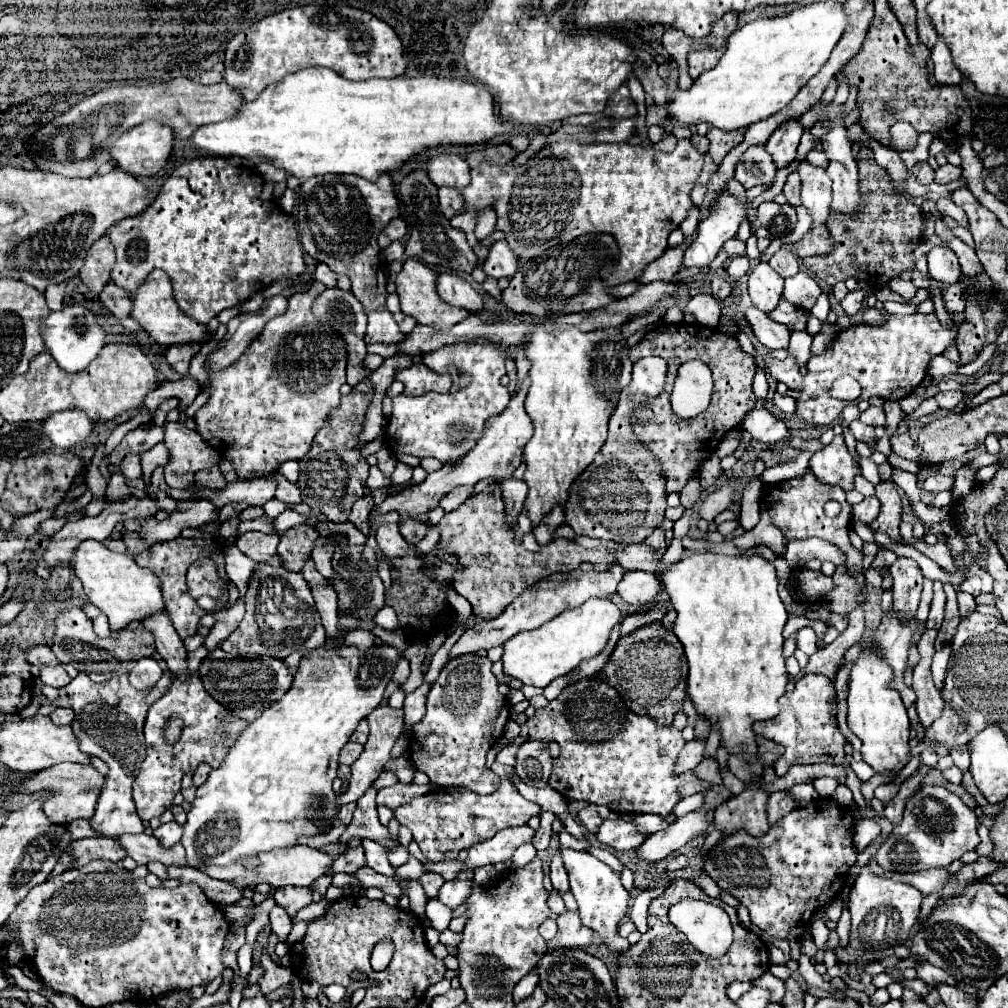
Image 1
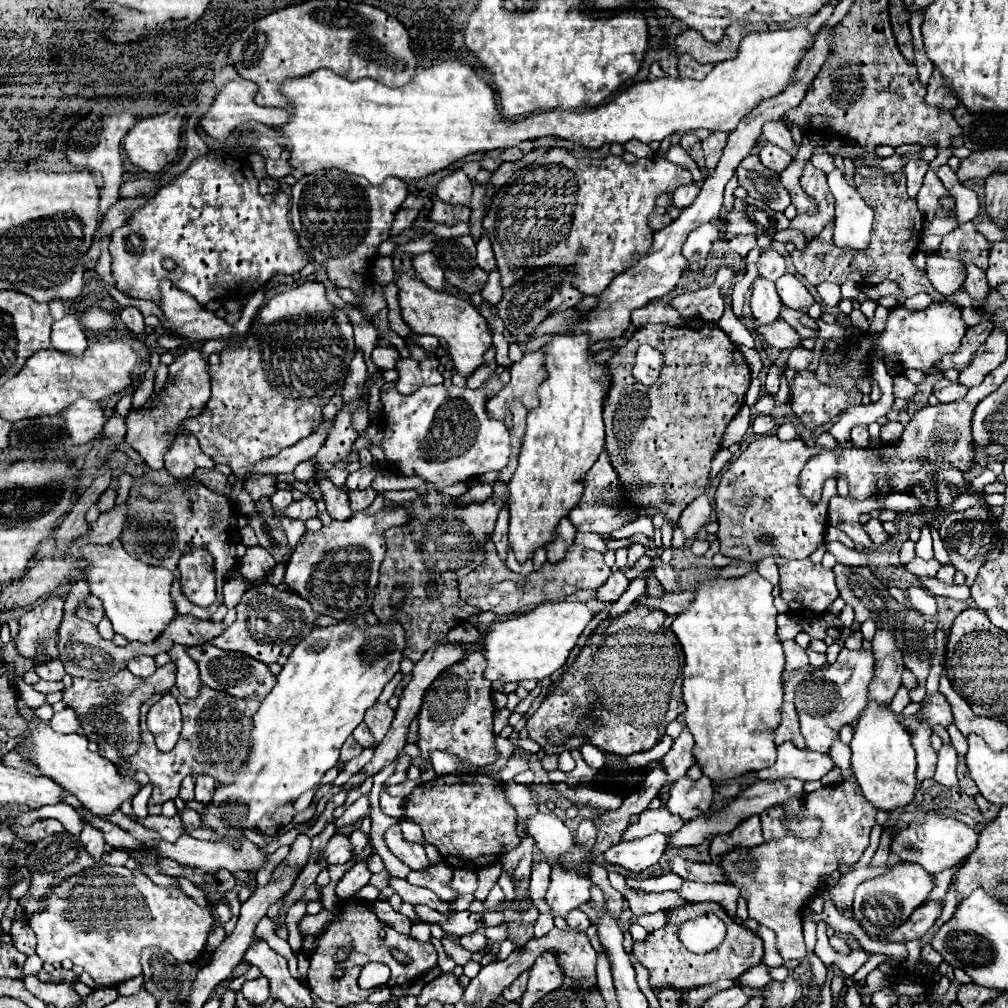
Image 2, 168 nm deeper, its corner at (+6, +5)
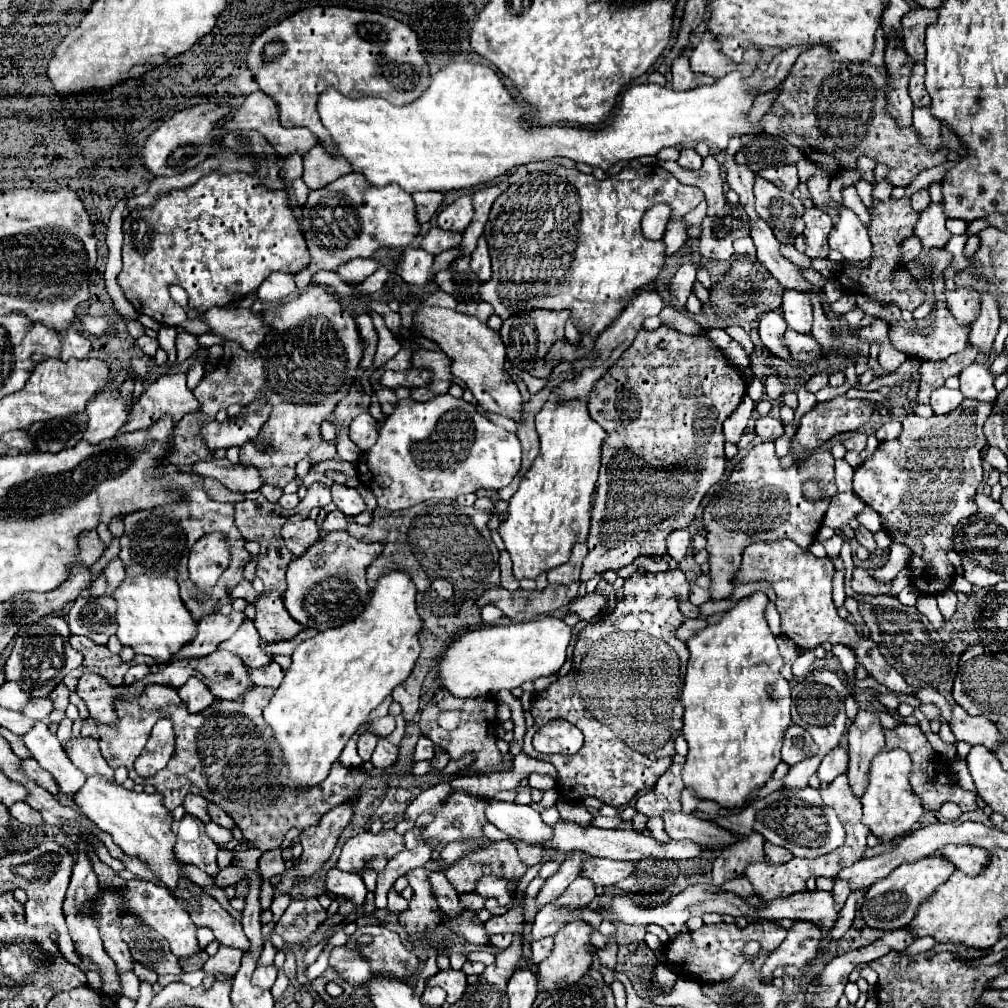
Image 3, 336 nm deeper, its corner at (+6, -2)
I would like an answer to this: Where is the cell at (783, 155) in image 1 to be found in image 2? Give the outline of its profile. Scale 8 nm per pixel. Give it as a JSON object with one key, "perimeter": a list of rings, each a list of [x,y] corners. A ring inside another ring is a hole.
{"perimeter":[[[767,143],[761,153],[759,153],[759,159],[763,165],[767,165],[769,169],[773,169],[775,173],[781,173],[789,167],[789,163],[793,161],[793,157],[789,157],[789,153],[785,153],[781,147],[773,145],[773,143]]]}

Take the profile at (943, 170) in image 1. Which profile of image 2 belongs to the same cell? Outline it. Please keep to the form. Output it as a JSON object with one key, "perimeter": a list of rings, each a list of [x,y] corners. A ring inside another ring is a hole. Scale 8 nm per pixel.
{"perimeter":[[[929,171],[925,175],[925,181],[923,181],[923,187],[917,195],[917,203],[919,203],[919,209],[923,213],[923,217],[927,221],[933,221],[935,219],[935,213],[939,209],[945,209],[941,205],[941,199],[943,197],[949,197],[949,191],[943,187],[943,183],[937,179],[937,173],[935,171]]]}

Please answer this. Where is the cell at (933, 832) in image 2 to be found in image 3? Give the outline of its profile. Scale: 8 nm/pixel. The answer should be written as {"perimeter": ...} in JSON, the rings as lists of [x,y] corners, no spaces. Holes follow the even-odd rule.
{"perimeter":[[[949,844],[949,846],[943,846],[939,852],[945,860],[949,860],[955,866],[955,870],[969,874],[969,876],[981,872],[981,868],[985,866],[985,860],[989,858],[989,852],[983,848],[977,848],[977,846],[953,846],[953,844]]]}

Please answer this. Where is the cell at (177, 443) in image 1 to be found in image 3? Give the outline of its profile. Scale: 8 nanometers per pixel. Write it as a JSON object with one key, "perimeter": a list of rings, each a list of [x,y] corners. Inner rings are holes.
{"perimeter":[[[227,458],[213,462],[195,462],[189,466],[191,474],[209,476],[233,492],[253,492],[263,484],[259,472],[255,468],[245,468],[243,464],[231,464]]]}

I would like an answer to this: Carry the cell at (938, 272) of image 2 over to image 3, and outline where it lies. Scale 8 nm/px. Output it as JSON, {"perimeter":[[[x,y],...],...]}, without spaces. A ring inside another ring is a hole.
{"perimeter":[[[959,286],[955,290],[945,290],[945,298],[947,298],[947,308],[957,320],[961,320],[961,324],[971,324],[977,318],[979,292],[975,292],[973,288]]]}

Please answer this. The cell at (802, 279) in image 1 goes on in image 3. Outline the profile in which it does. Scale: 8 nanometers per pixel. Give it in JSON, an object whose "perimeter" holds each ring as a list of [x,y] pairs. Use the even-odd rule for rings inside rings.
{"perimeter":[[[785,290],[783,292],[783,318],[789,328],[801,334],[809,334],[811,330],[811,296],[807,292],[797,290]]]}

